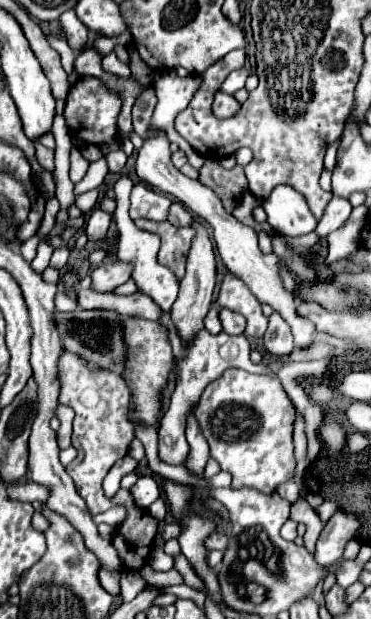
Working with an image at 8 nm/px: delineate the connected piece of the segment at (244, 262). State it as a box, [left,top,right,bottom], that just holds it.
[137,126,313,348]

